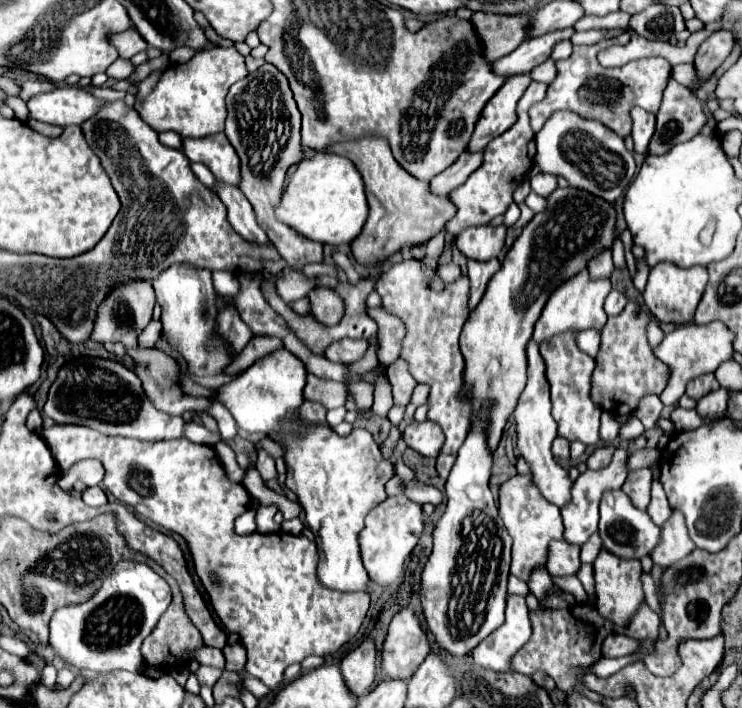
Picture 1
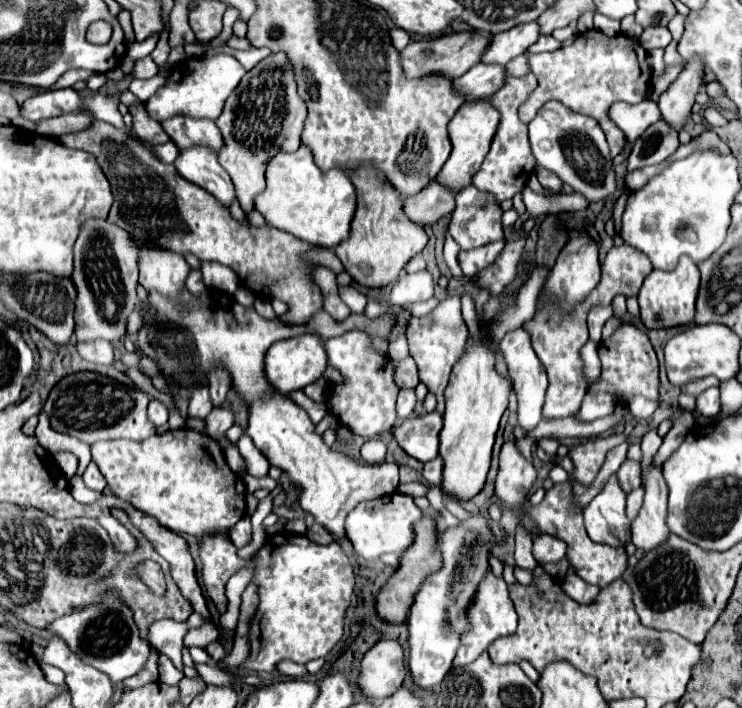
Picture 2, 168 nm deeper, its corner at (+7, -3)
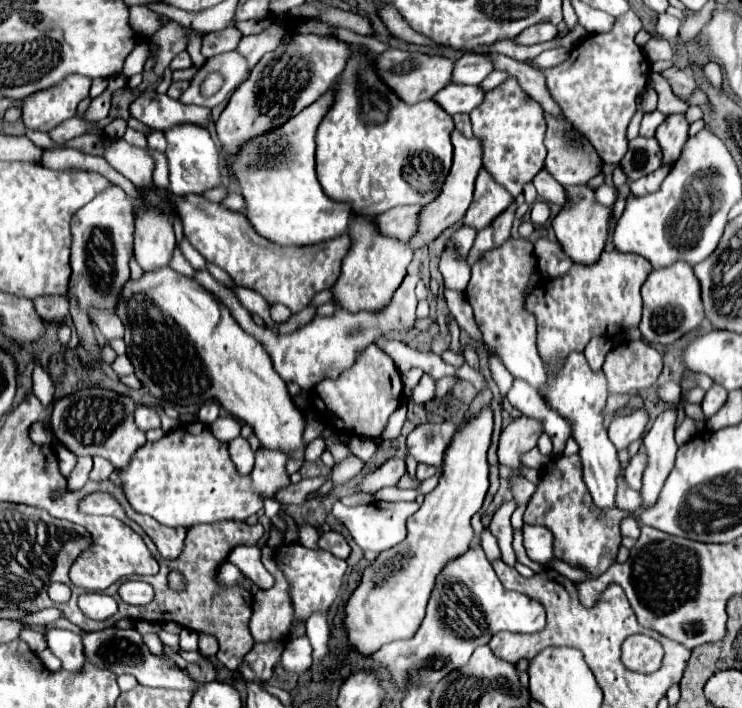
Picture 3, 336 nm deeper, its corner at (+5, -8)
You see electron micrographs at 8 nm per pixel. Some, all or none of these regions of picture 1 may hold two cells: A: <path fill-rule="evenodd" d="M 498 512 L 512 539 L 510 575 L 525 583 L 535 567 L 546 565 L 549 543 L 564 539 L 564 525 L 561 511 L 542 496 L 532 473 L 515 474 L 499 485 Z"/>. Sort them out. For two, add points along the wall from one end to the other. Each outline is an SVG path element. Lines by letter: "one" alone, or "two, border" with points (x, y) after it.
A: one

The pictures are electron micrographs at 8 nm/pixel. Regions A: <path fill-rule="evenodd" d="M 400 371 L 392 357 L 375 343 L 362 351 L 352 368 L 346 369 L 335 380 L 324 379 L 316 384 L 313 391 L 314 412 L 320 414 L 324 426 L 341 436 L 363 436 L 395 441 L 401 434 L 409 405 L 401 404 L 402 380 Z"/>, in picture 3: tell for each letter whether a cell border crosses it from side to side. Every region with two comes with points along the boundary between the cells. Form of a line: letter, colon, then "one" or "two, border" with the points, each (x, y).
A: two, border (401, 404), (387, 419), (381, 436)

